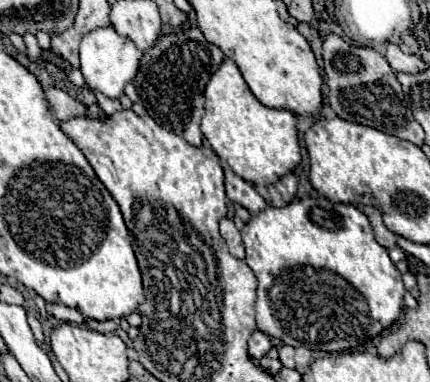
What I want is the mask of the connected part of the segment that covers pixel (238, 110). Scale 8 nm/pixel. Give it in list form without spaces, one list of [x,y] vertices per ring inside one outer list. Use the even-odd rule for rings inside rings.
[[[224,58],[204,90],[202,134],[218,158],[250,184],[274,184],[300,164],[296,118],[290,110],[264,106],[246,86],[238,66]]]

